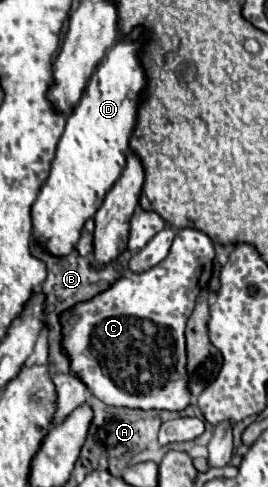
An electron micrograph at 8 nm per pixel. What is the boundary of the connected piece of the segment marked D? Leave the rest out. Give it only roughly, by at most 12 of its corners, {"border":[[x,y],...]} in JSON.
{"border":[[139,34],[117,40],[67,118],[31,208],[71,254],[125,168],[145,90]]}

